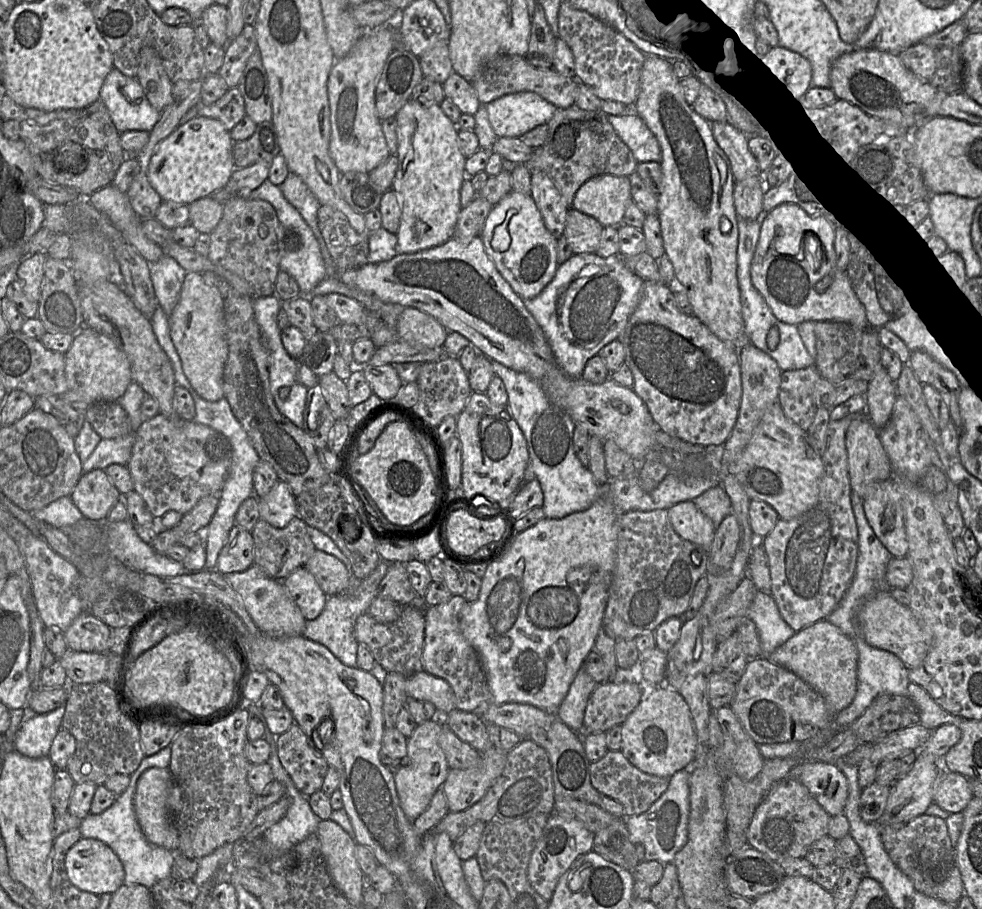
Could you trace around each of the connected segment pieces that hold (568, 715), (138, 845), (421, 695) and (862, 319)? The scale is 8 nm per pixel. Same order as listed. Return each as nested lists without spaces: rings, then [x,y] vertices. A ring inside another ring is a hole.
[[[581,667],[556,712],[558,718],[579,735],[586,735],[583,727],[585,709],[597,686],[595,680]]]
[[[167,746],[154,755],[145,756],[139,767],[130,776],[126,791],[116,797],[114,803],[100,814],[89,813],[79,827],[83,838],[98,839],[107,844],[121,860],[125,879],[124,884],[142,884],[151,889],[158,881],[171,877],[176,852],[150,843],[144,836],[134,810],[134,795],[140,776],[149,768],[167,768],[170,764],[171,747]]]
[[[424,670],[406,678],[406,692],[409,699],[431,702],[439,715],[446,715],[456,708],[455,695],[450,685]]]
[[[783,204],[765,215],[751,264],[751,281],[778,320],[796,326],[805,321],[839,321],[859,328],[869,326],[865,308],[851,286],[847,271],[837,269],[836,233],[831,222],[811,218],[794,204]],[[815,238],[820,240],[825,251],[818,269],[805,261],[807,249],[804,253],[804,247]],[[825,276],[832,276],[833,282],[824,293],[818,293],[816,285]]]

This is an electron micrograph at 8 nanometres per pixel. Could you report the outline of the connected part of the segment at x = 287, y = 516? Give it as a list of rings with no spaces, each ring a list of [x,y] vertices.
[[[278,480],[269,493],[259,499],[260,519],[283,528],[298,515],[297,503],[289,486]]]

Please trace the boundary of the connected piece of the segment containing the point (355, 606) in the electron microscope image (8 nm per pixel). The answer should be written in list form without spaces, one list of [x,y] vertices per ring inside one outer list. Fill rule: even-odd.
[[[386,561],[380,562],[366,578],[359,581],[354,591],[345,591],[336,596],[328,596],[321,614],[314,620],[307,620],[303,636],[324,645],[344,665],[357,667],[357,650],[359,642],[354,637],[354,625],[359,616],[368,612],[368,608],[378,595],[378,586],[384,578],[388,565]]]

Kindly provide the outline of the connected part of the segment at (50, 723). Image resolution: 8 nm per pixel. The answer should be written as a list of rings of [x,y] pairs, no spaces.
[[[62,705],[55,710],[48,712],[46,714],[30,714],[28,710],[28,717],[21,724],[17,733],[14,737],[14,749],[19,751],[21,754],[28,756],[30,758],[41,758],[44,756],[49,756],[50,748],[52,746],[52,742],[56,737],[58,731],[62,728],[62,720],[66,711],[66,705]]]

